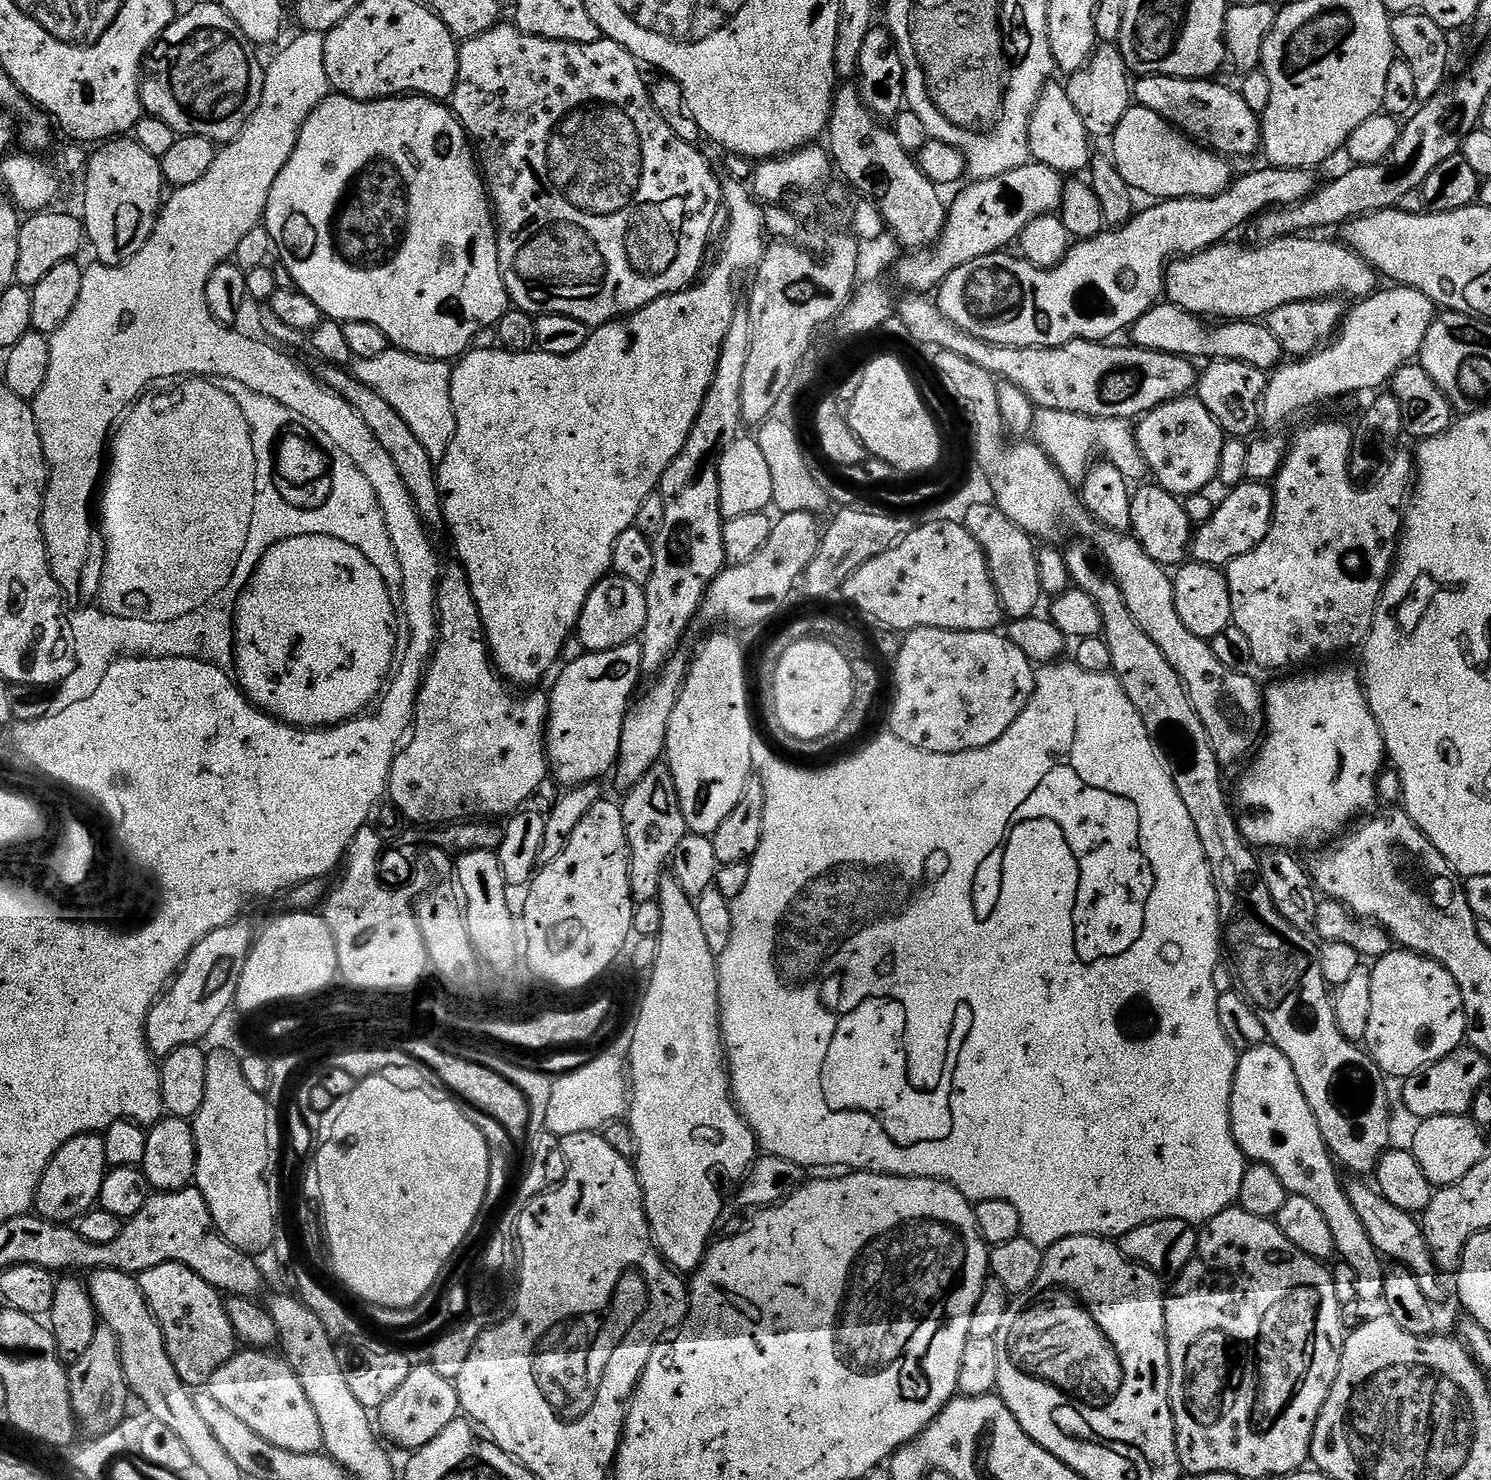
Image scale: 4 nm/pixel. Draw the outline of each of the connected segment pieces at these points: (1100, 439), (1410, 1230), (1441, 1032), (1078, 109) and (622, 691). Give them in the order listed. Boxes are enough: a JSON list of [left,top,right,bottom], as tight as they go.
[[1031,408,1149,486],[1344,1179,1442,1302],[1364,950,1470,1078],[1066,42,1134,141],[546,642,642,784]]

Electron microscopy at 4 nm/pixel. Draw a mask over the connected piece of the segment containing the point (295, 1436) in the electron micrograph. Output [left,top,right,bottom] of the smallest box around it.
[206,1350,324,1454]

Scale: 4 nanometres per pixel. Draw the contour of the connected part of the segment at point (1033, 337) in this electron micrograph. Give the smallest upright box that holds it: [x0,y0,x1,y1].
[934,166,1318,348]

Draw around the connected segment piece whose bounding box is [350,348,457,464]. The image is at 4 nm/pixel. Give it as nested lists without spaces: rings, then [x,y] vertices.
[[[389,348],[375,358],[355,359],[350,371],[360,382],[376,390],[411,427],[418,442],[425,447],[433,463],[446,456],[450,442],[457,432],[457,419],[453,414],[450,382],[453,367],[443,360],[425,360],[400,349]]]

